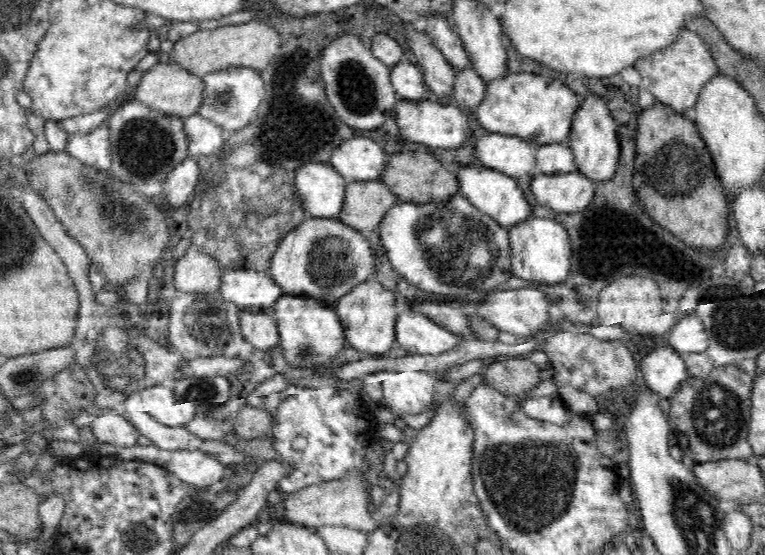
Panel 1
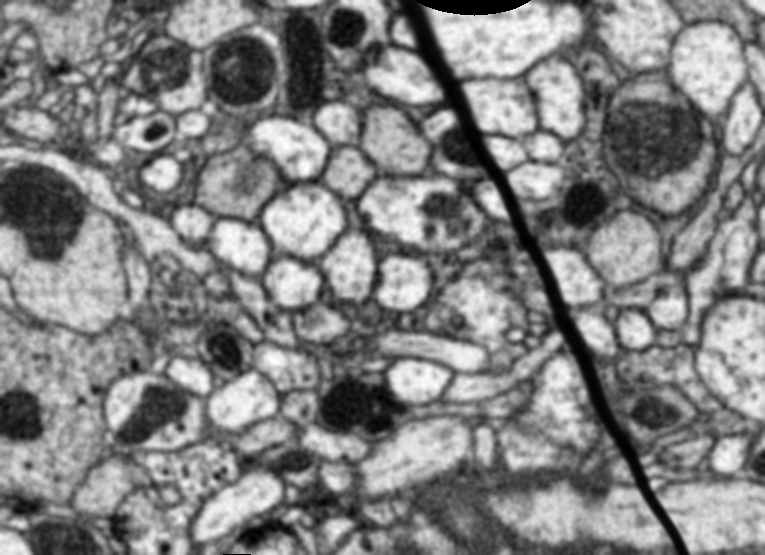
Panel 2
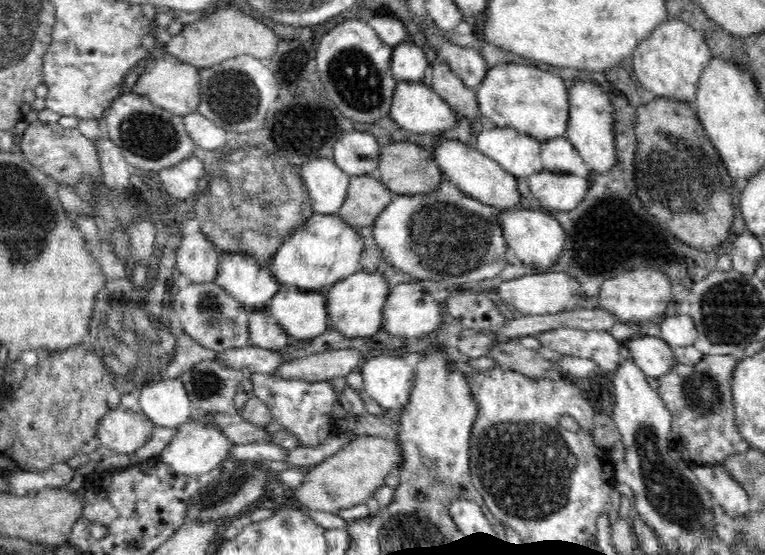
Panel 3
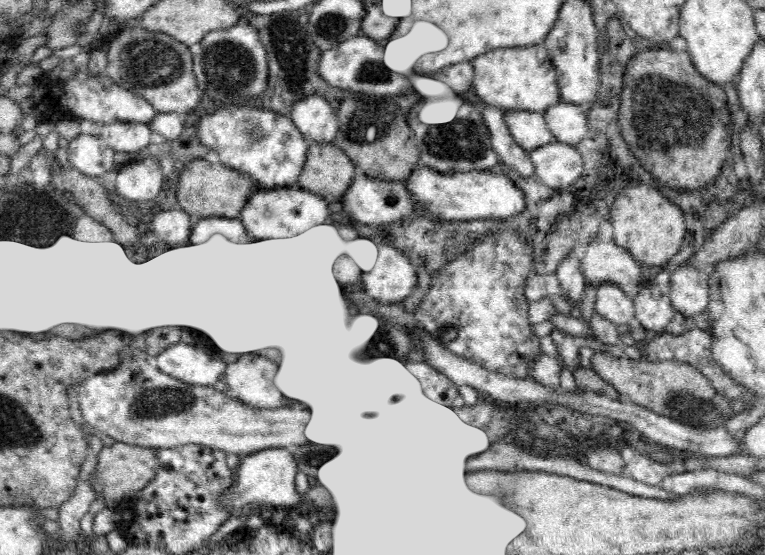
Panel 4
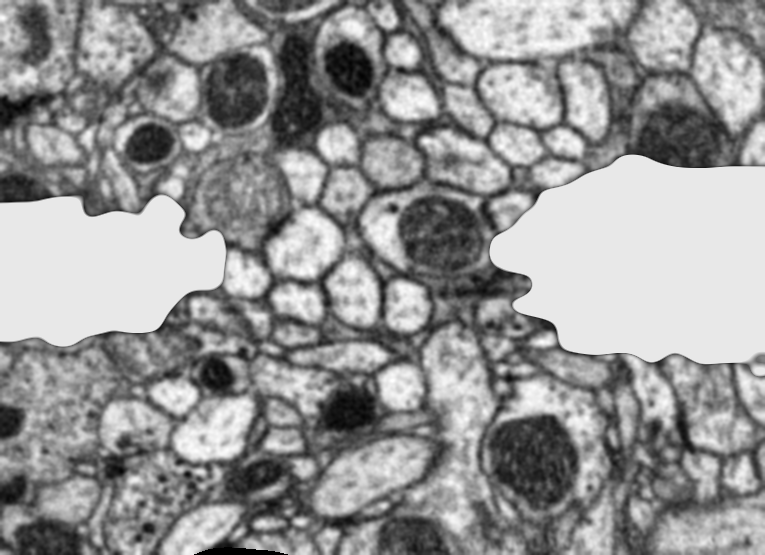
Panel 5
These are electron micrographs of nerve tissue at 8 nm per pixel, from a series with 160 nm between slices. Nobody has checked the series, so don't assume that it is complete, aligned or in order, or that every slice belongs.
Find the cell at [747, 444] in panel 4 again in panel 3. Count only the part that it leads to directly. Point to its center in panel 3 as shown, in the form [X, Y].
[735, 500]

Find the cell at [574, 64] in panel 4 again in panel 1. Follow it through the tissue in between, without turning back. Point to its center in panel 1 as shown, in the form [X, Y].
[595, 140]

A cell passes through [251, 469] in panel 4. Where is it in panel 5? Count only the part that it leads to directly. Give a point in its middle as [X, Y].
[207, 528]

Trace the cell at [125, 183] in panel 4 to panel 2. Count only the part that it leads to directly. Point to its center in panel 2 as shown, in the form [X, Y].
[163, 174]

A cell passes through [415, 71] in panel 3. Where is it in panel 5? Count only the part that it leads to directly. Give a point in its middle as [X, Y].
[403, 52]

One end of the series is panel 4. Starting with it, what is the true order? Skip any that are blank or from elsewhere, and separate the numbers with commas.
4, 2, 5, 3, 1

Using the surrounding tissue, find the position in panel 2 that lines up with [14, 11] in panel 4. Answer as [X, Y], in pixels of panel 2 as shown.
[36, 21]

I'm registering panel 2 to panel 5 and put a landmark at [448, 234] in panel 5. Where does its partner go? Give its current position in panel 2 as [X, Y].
[460, 223]

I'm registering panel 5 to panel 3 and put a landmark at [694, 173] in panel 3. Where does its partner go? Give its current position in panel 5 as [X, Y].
[694, 155]

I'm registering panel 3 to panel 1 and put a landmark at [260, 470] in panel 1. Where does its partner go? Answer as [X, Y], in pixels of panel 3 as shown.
[250, 467]

